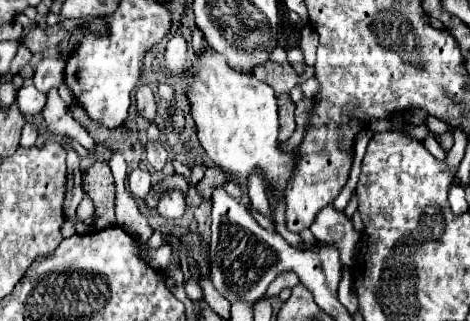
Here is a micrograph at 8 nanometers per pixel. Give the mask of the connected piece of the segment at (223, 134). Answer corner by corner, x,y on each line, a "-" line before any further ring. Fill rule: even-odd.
205,48
201,56
189,68
189,82
185,84
185,96
191,104
191,116
195,120
197,138
205,148
213,164
229,172
239,184
245,184
255,166
263,170
267,190
285,190
285,182
291,176
295,152
281,152
277,142
279,118
277,98
273,88
259,82
253,72
233,68
221,54

